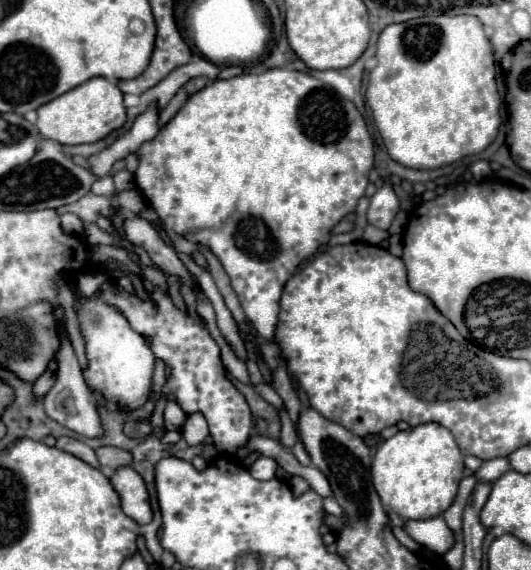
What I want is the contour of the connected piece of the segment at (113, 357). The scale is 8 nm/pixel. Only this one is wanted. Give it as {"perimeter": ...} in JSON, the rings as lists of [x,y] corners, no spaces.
{"perimeter":[[[98,296],[84,300],[78,314],[88,356],[88,370],[84,370],[86,384],[98,390],[106,402],[120,404],[130,410],[142,406],[148,400],[154,372],[154,356],[144,338],[130,328],[122,314],[102,302]]]}

